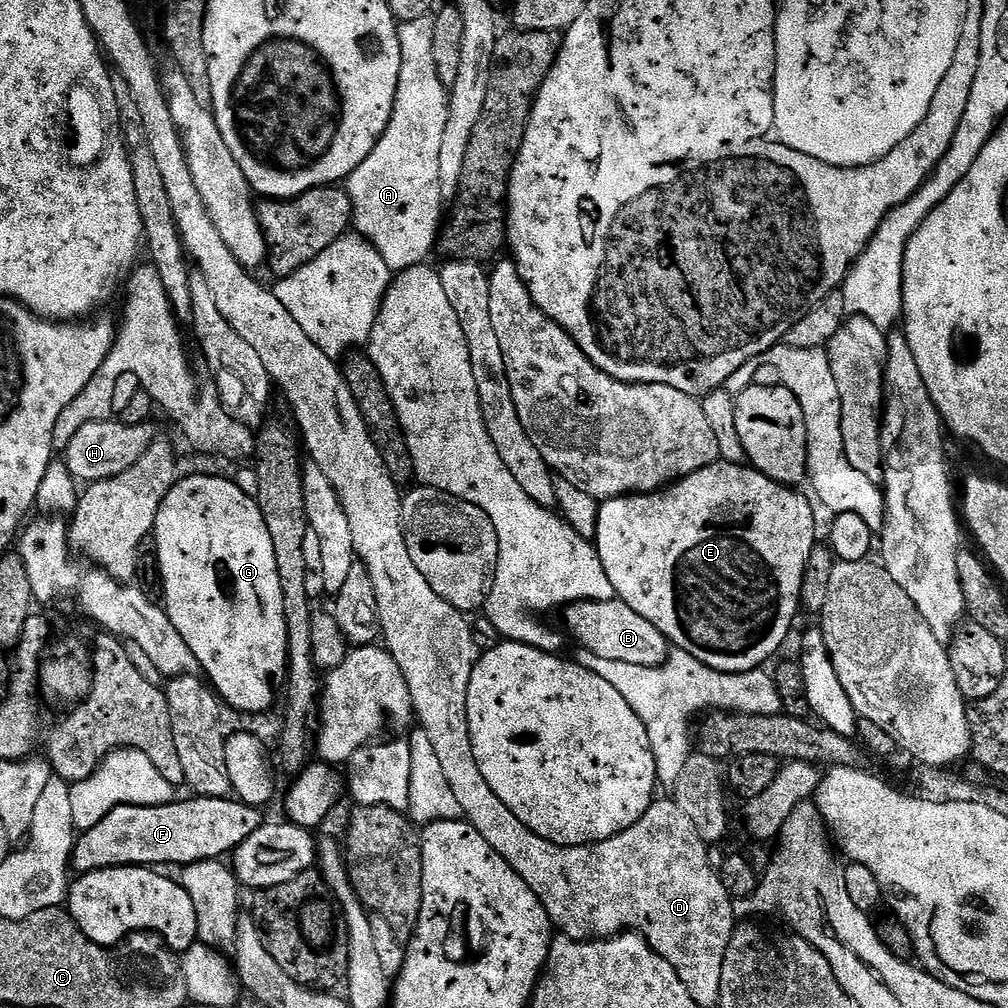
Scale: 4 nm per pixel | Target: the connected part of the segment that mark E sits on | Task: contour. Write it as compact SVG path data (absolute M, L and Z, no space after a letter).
M717 462L702 470L694 470L694 474L683 476L675 484L659 492L638 492L630 496L614 496L600 504L598 526L596 527L596 556L600 559L600 568L613 588L615 599L626 602L634 614L642 614L646 622L658 626L658 630L677 649L685 651L698 662L710 666L719 672L754 672L779 650L796 620L796 612L801 611L800 591L802 590L802 574L806 570L806 558L810 558L810 550L818 543L816 536L816 516L812 513L813 501L796 492L795 487L774 482L766 474L756 468L744 464Z

